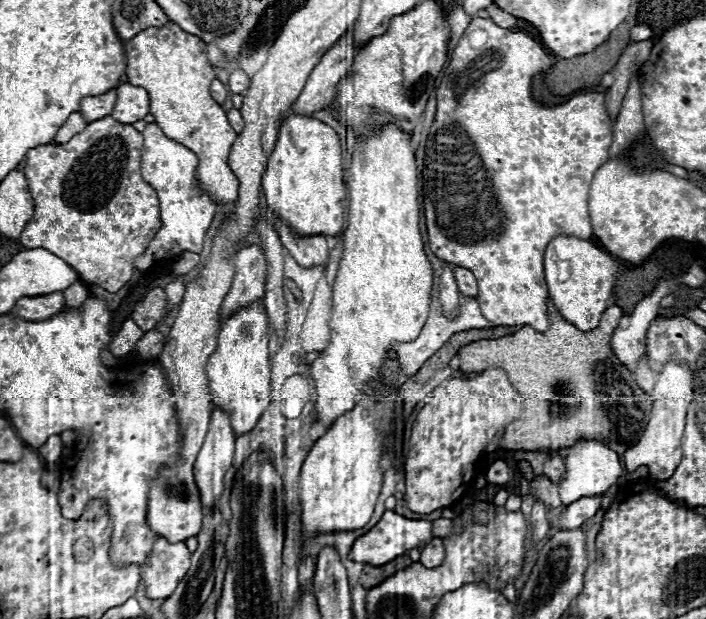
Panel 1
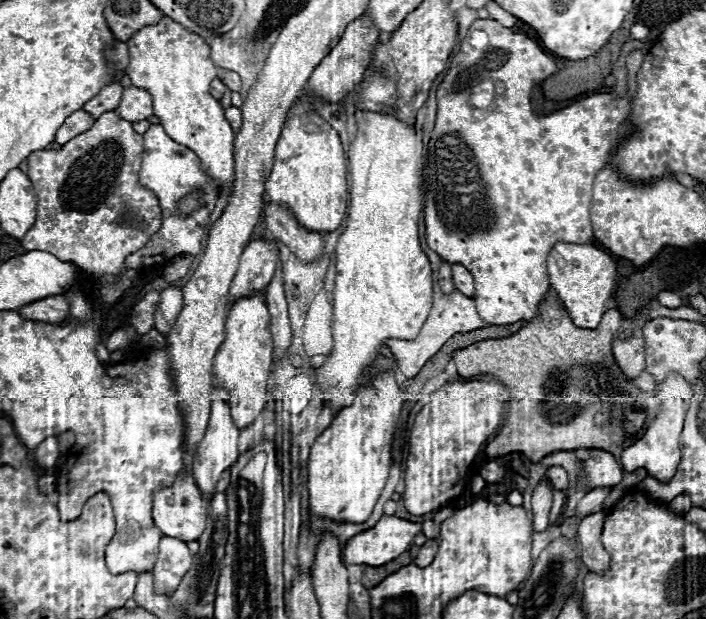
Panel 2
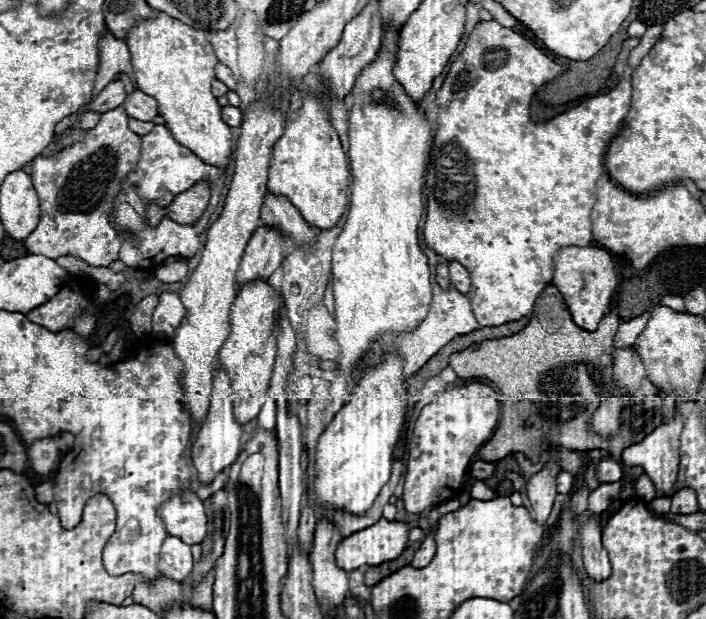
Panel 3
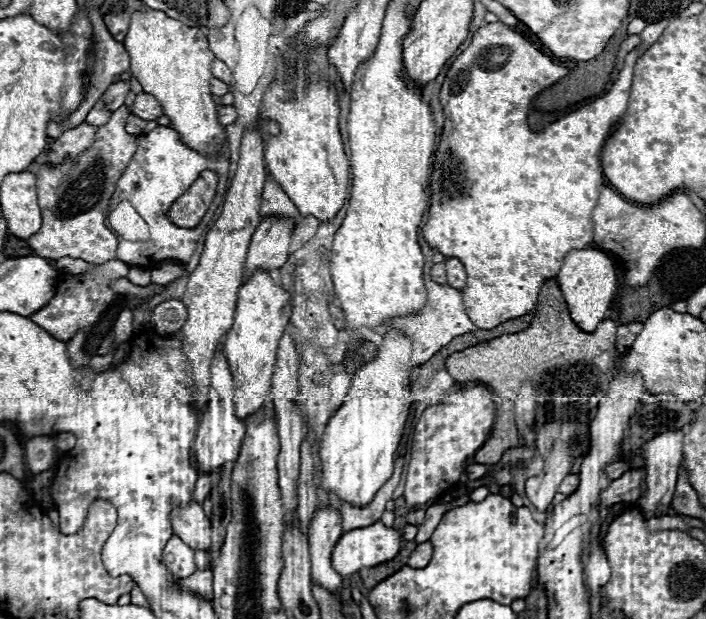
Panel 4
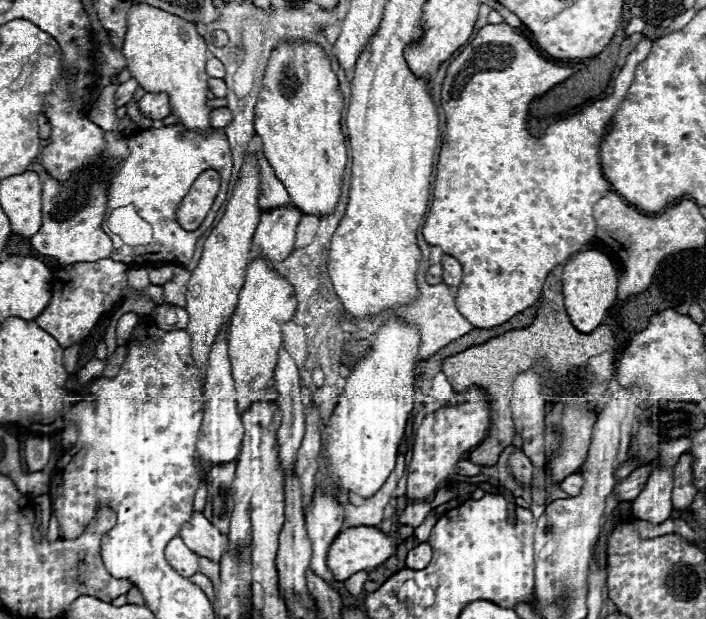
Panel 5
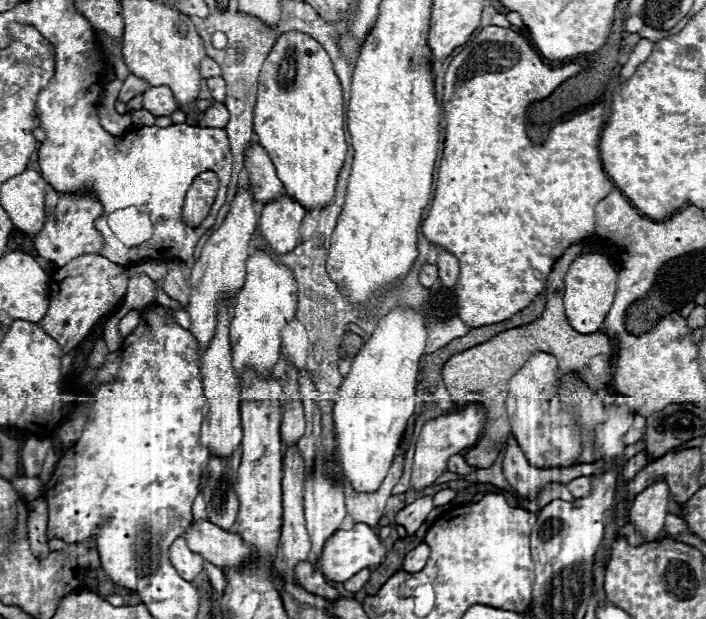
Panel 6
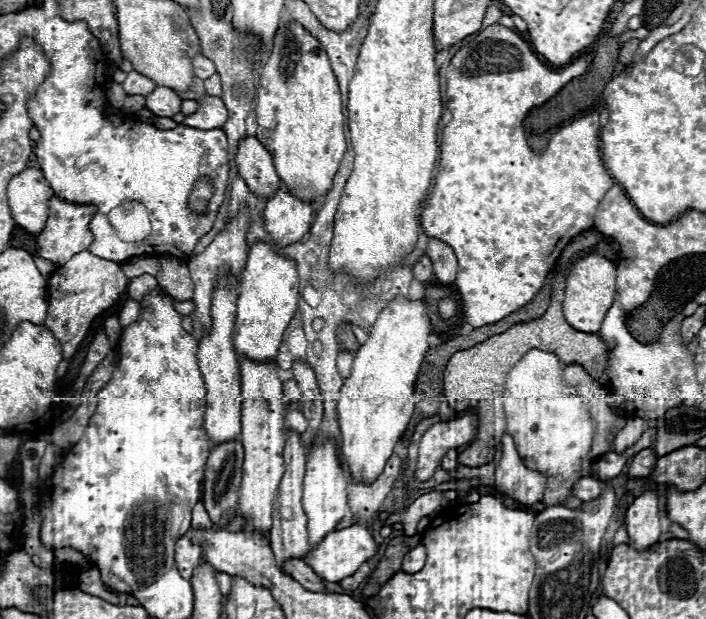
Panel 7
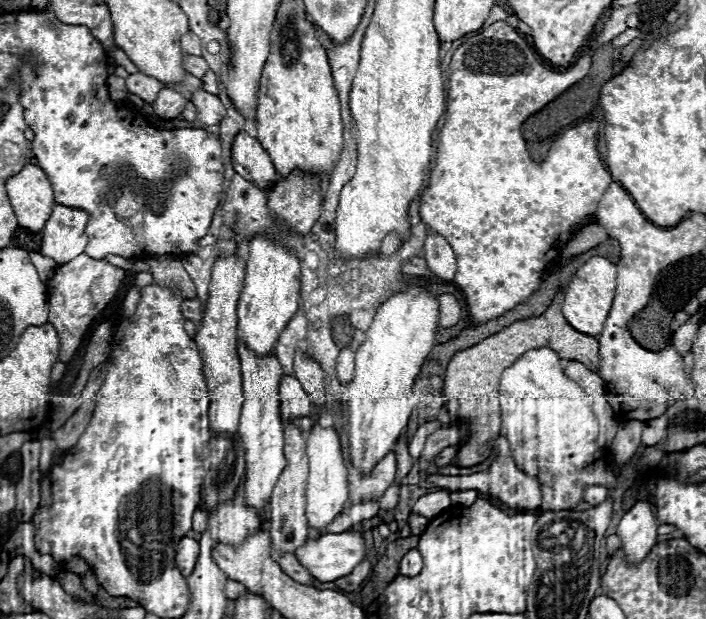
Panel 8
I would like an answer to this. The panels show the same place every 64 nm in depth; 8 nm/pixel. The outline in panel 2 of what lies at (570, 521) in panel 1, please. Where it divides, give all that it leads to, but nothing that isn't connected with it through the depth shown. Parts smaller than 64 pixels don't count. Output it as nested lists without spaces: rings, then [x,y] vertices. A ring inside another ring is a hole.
[[[604,488],[604,490],[592,490],[588,492],[580,502],[578,502],[578,508],[576,508],[576,514],[572,516],[572,520],[582,520],[590,514],[596,514],[602,510],[602,502],[604,498],[608,496],[610,488]]]

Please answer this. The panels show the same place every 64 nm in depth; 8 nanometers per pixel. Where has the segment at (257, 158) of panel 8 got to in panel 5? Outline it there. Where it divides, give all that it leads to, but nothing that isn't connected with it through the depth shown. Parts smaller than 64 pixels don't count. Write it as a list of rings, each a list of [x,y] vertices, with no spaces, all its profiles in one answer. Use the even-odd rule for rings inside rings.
[[[256,152],[258,156],[258,164],[260,164],[260,176],[262,176],[262,184],[260,184],[260,210],[272,210],[272,208],[284,208],[284,206],[292,206],[292,200],[288,198],[288,192],[284,190],[284,184],[274,176],[268,160],[262,156],[262,152]]]

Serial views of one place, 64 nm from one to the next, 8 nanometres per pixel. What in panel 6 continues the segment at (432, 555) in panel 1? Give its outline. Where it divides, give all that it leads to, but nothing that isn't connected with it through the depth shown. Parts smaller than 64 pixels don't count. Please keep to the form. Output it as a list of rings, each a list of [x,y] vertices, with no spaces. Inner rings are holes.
[[[420,544],[418,548],[414,548],[414,550],[410,550],[406,554],[406,558],[404,558],[404,570],[406,572],[420,572],[426,566],[428,558],[430,558],[430,548],[426,544]]]

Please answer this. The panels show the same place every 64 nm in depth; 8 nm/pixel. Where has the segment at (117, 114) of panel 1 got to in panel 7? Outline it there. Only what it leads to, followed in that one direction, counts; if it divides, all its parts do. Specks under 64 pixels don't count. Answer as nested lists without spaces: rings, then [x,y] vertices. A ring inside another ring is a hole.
[[[156,86],[154,92],[146,96],[146,108],[156,116],[172,118],[174,114],[180,112],[180,106],[182,106],[182,98],[166,86]]]

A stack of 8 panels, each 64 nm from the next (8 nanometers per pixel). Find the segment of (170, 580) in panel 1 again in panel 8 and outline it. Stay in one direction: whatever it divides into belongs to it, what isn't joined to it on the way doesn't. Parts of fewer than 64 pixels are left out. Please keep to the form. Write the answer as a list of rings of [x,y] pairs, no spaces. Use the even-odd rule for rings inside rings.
[[[184,536],[184,538],[178,542],[178,548],[176,548],[176,564],[178,564],[178,568],[180,568],[180,572],[182,572],[184,576],[190,576],[190,574],[192,574],[194,564],[196,564],[196,560],[198,560],[198,554],[200,554],[198,540]]]

